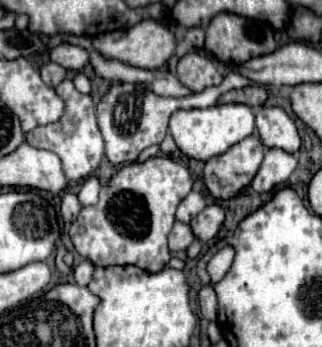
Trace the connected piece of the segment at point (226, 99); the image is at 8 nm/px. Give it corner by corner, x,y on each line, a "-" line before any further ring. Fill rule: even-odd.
245,86
241,90
231,90
227,94
223,94
219,98
219,104
229,104
229,102
241,102
241,104
247,104
247,106
263,106
265,100
267,100
269,92
265,86

